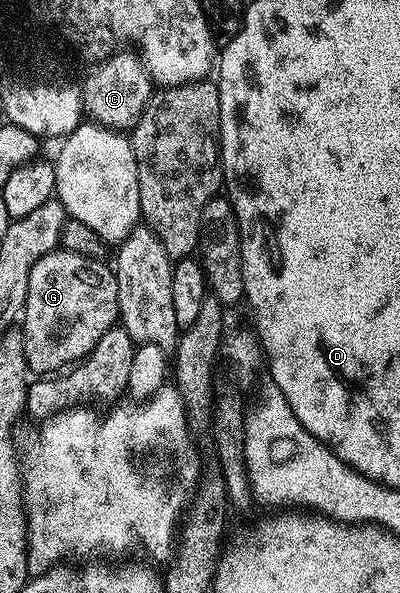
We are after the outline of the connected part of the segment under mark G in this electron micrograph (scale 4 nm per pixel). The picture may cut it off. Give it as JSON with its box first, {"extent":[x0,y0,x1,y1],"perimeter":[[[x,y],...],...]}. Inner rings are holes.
{"extent":[20,248,119,374],"perimeter":[[[59,248],[51,254],[45,254],[32,268],[28,276],[26,308],[20,318],[24,331],[24,352],[26,364],[31,371],[38,374],[50,374],[53,370],[65,371],[82,361],[96,348],[100,336],[108,332],[119,321],[117,276],[115,271],[105,266],[98,258],[89,258],[78,250]]]}

